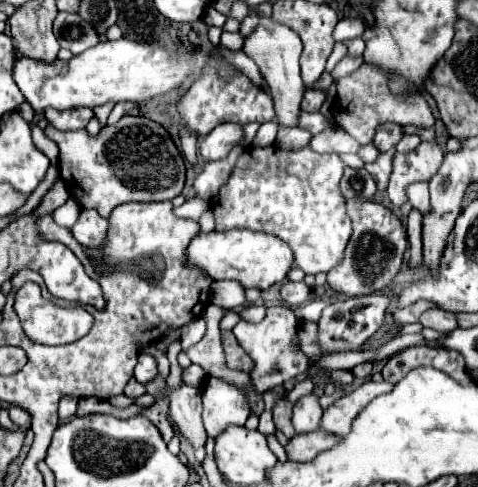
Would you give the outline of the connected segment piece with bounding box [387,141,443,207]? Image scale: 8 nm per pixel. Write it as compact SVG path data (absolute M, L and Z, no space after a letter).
M423 141L415 151L401 155L397 153L393 157L393 173L389 179L389 199L395 207L401 207L407 197L405 197L405 187L415 181L427 181L431 179L439 165L443 161L443 151L437 145L437 141Z

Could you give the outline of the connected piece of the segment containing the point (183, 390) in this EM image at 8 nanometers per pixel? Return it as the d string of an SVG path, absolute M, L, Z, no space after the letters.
M183 385L177 391L169 393L169 413L181 433L193 449L205 447L207 433L201 421L201 393L195 387Z

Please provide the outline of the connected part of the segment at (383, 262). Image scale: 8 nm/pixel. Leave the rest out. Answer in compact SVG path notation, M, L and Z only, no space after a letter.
M347 201L347 211L353 221L353 235L345 249L345 259L327 275L327 283L335 293L343 295L369 295L387 289L397 277L405 251L407 251L407 231L401 219L387 207L375 201Z

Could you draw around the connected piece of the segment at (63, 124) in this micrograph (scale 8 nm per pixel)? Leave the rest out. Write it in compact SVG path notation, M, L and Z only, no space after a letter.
M47 109L45 117L51 125L55 125L61 131L71 131L71 129L85 129L87 123L93 119L91 109L69 109L69 111L57 111L57 109Z

